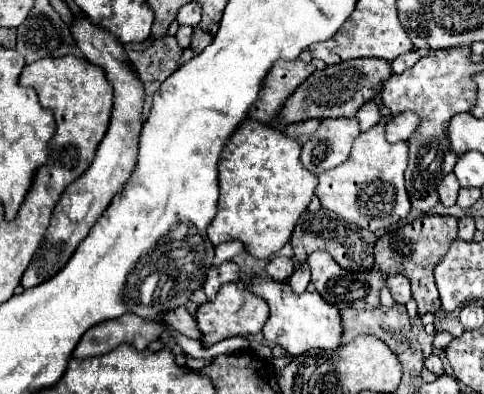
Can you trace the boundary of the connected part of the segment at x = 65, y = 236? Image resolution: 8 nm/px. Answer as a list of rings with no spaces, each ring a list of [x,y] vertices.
[[[88,17],[74,19],[72,25],[70,25],[70,31],[72,31],[72,37],[76,39],[76,45],[86,55],[86,59],[90,63],[98,65],[98,67],[104,67],[106,77],[114,87],[112,121],[110,121],[110,127],[106,131],[106,137],[98,145],[96,157],[94,157],[92,165],[88,167],[88,171],[80,179],[76,179],[62,193],[60,201],[56,203],[48,233],[46,233],[46,237],[42,241],[42,247],[32,257],[32,263],[28,265],[28,269],[22,275],[20,285],[24,289],[36,287],[36,285],[48,281],[50,277],[54,277],[68,263],[68,259],[76,251],[78,243],[88,235],[88,231],[92,229],[96,219],[106,211],[106,207],[112,201],[112,197],[128,181],[128,175],[132,173],[134,163],[136,163],[136,155],[138,155],[138,135],[142,131],[140,115],[142,115],[142,107],[144,107],[142,81],[136,77],[134,69],[128,65],[122,45],[114,39],[114,35],[110,31],[106,31],[100,25],[94,25]]]

